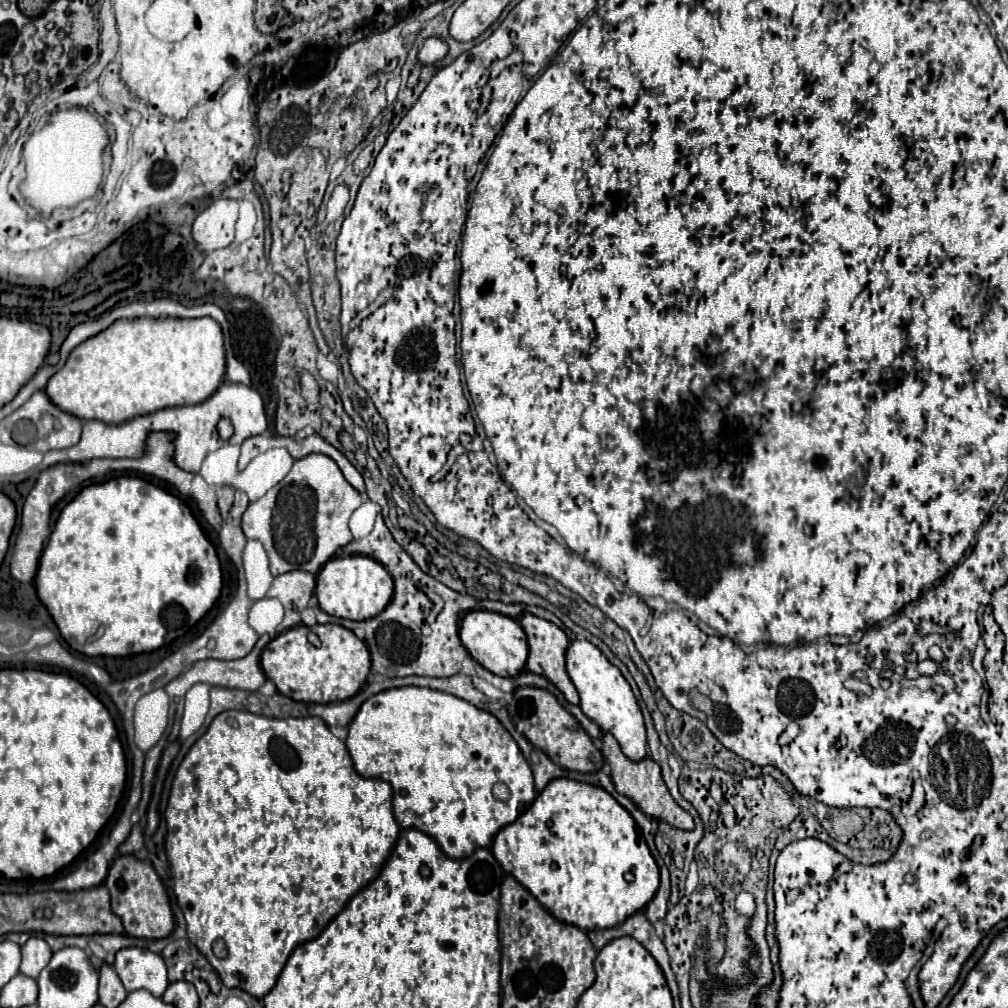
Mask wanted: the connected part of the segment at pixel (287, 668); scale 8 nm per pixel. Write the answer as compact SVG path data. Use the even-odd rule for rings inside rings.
M300 624L270 640L260 664L280 694L298 702L328 704L348 700L362 688L370 674L370 652L356 634L340 624Z

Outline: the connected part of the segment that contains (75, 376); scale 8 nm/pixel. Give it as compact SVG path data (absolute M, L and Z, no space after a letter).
M134 318L116 320L106 330L78 344L64 368L60 368L46 384L46 394L64 412L82 420L102 420L106 424L120 424L134 416L152 414L168 406L200 404L216 392L224 382L226 360L220 324L212 318Z

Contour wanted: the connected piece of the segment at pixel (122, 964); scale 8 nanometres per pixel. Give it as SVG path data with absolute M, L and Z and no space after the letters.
M130 946L118 950L114 968L128 992L144 988L156 998L160 998L168 988L164 960L146 948Z

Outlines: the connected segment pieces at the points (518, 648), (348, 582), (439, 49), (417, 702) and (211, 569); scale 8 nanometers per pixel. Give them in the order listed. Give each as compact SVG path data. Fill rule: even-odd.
M470 610L462 622L460 622L460 640L468 654L482 664L486 670L498 676L518 676L528 658L528 642L524 638L524 630L520 628L518 620L508 618L498 612L488 612L488 610Z
M360 554L328 560L316 578L316 598L320 608L338 618L350 618L350 620L374 618L386 608L386 604L392 598L392 592L394 592L394 582L388 570L384 570L384 566L374 558Z
M428 38L422 46L420 46L420 52L418 52L418 60L420 64L424 66L434 66L438 60L442 60L448 52L448 46L446 42L438 40L438 38Z
M402 686L370 696L356 712L356 718L352 718L348 724L346 748L358 774L366 778L380 778L392 784L394 818L400 828L422 830L440 844L448 858L454 860L468 858L476 848L492 846L498 830L524 814L536 798L530 764L522 756L516 740L498 722L498 718L462 698L440 690ZM498 782L508 786L508 800L494 798L492 788Z
M118 476L118 478L106 480L102 484L84 486L76 494L76 498L64 506L64 510L60 512L60 516L54 524L54 530L48 538L48 544L44 546L44 552L40 556L40 566L38 566L34 582L36 582L36 594L38 594L40 602L48 608L62 638L68 642L68 646L72 650L86 654L86 656L134 656L140 652L158 650L160 646L184 636L218 600L220 590L222 590L222 568L220 568L216 548L210 544L200 522L196 520L194 512L190 510L190 506L184 500L180 500L178 496L162 490L160 486L156 486L148 480L142 480L136 476Z

